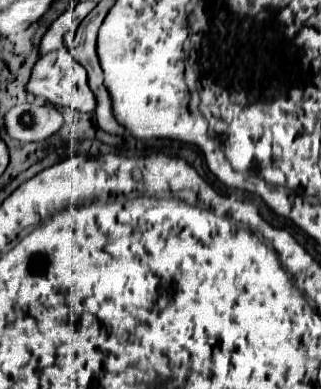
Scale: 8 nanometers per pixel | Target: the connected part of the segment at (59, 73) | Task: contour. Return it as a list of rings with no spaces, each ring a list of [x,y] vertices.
[[[61,47],[59,51],[51,51],[35,63],[31,77],[25,85],[25,91],[35,95],[35,97],[43,97],[45,101],[49,101],[51,105],[57,105],[57,107],[71,107],[71,109],[81,111],[81,113],[89,113],[95,109],[95,97],[93,97],[91,89],[87,87],[87,73],[71,57],[67,47]]]

